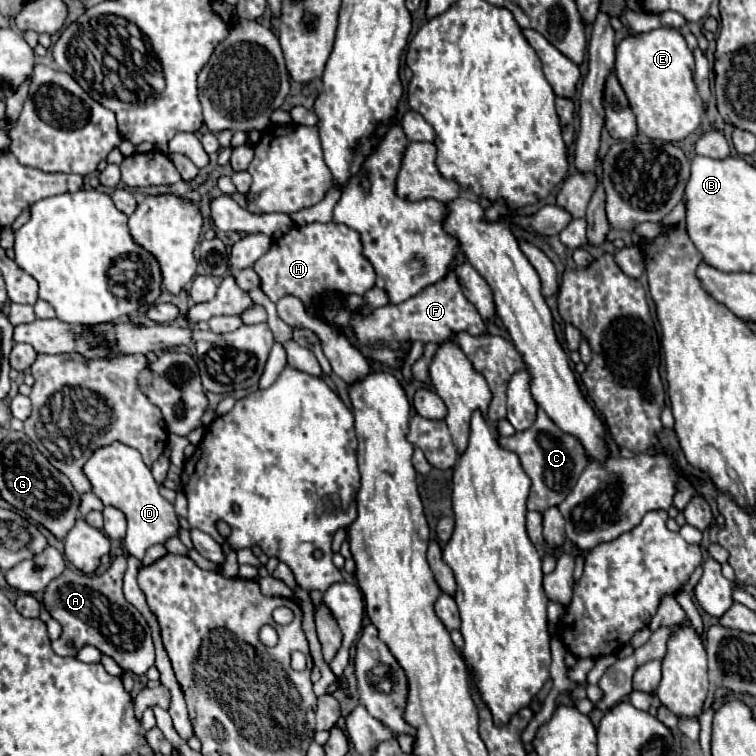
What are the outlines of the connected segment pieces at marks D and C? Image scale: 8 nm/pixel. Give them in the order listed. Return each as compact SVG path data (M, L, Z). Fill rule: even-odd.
M122 442L102 446L84 464L84 474L92 484L92 492L102 500L104 506L114 506L126 514L128 532L124 544L126 550L138 560L142 560L146 548L152 544L164 544L166 538L178 534L178 516L174 506L160 494L160 486L152 478L150 468L142 462L138 450L124 446Z
M538 410L538 418L528 430L516 432L510 438L500 438L500 444L506 450L512 450L512 452L518 454L526 476L532 480L530 498L528 498L528 510L544 512L544 510L548 510L552 506L558 506L570 494L570 490L574 488L578 476L588 466L588 458L584 454L582 444L576 438L572 438L570 434L564 434L546 416L544 410Z

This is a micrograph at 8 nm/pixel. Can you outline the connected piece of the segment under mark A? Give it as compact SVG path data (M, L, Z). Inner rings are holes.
M114 556L110 568L102 576L86 576L72 568L66 568L44 590L44 606L54 620L62 624L60 640L52 642L58 656L76 656L84 646L96 646L102 654L108 654L120 668L144 676L154 666L152 632L142 614L126 602L122 594L122 576L126 572L126 556Z

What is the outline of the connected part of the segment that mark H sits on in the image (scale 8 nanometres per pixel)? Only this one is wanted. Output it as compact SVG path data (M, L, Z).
M320 224L294 226L280 240L274 240L272 248L254 264L254 272L260 276L260 288L272 302L278 302L286 294L302 298L306 306L324 308L328 294L364 294L374 286L376 274L370 262L362 256L360 234L346 224Z

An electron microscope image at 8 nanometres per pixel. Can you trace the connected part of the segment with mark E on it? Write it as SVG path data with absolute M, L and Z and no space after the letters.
M660 26L646 34L624 36L616 48L614 72L636 116L638 130L648 138L678 142L700 126L704 106L694 82L694 56L676 28Z

